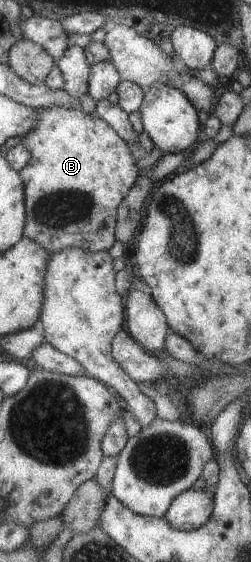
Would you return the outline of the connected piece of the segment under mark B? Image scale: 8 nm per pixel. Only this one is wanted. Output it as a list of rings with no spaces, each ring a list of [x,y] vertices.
[[[36,108],[38,112],[38,120],[36,126],[32,126],[32,130],[22,137],[22,144],[28,148],[31,154],[30,161],[19,171],[20,179],[24,186],[24,200],[25,200],[25,220],[26,223],[23,227],[23,237],[40,244],[49,254],[52,252],[60,252],[67,247],[79,247],[80,249],[89,252],[109,251],[116,242],[115,238],[115,225],[117,224],[117,209],[122,204],[124,196],[128,195],[130,188],[136,183],[140,170],[136,166],[136,160],[131,154],[130,148],[118,134],[116,130],[111,128],[101,120],[91,114],[86,114],[81,108],[68,109],[68,108]]]

